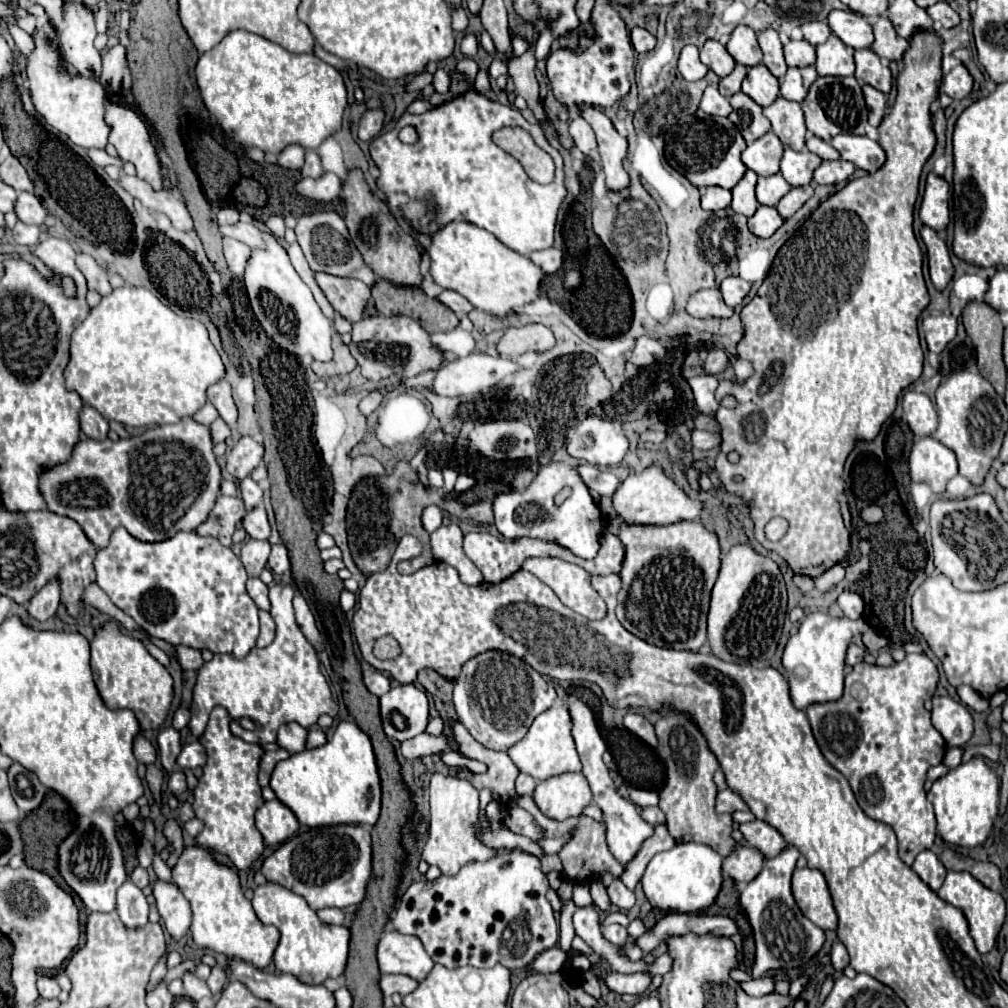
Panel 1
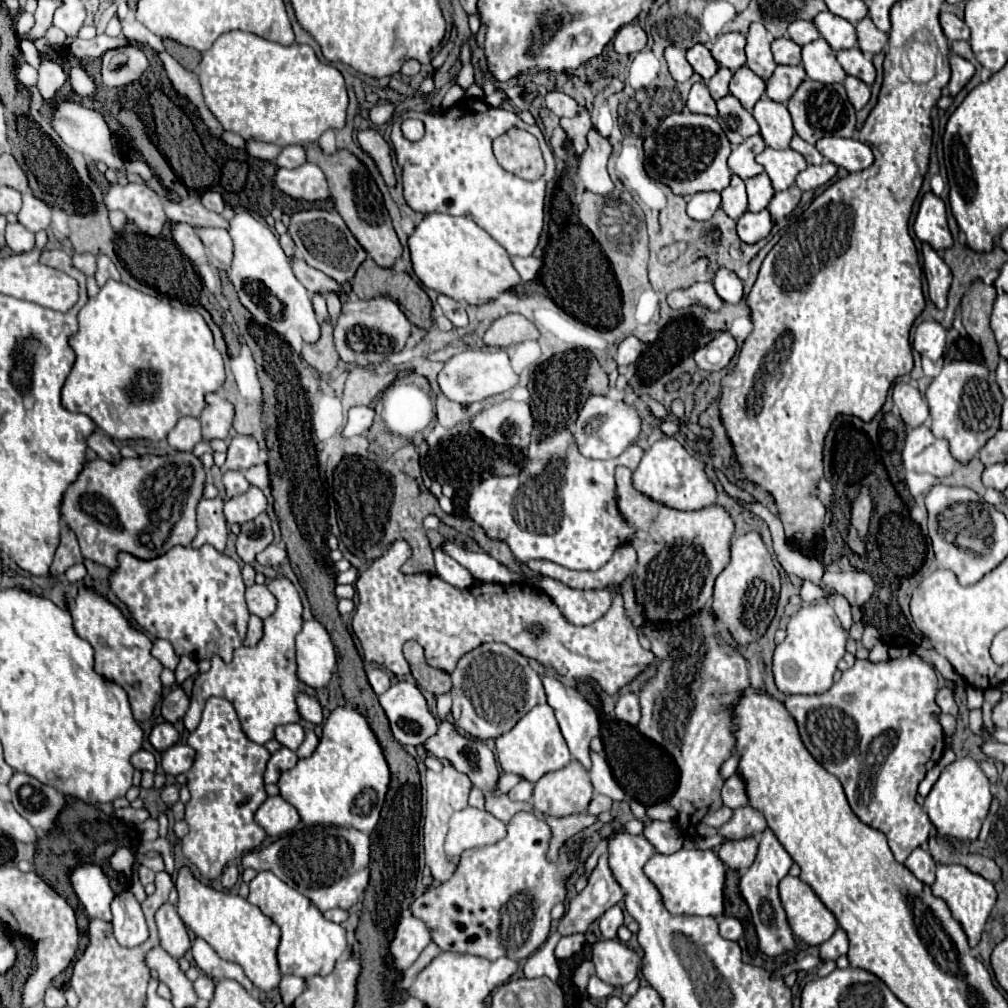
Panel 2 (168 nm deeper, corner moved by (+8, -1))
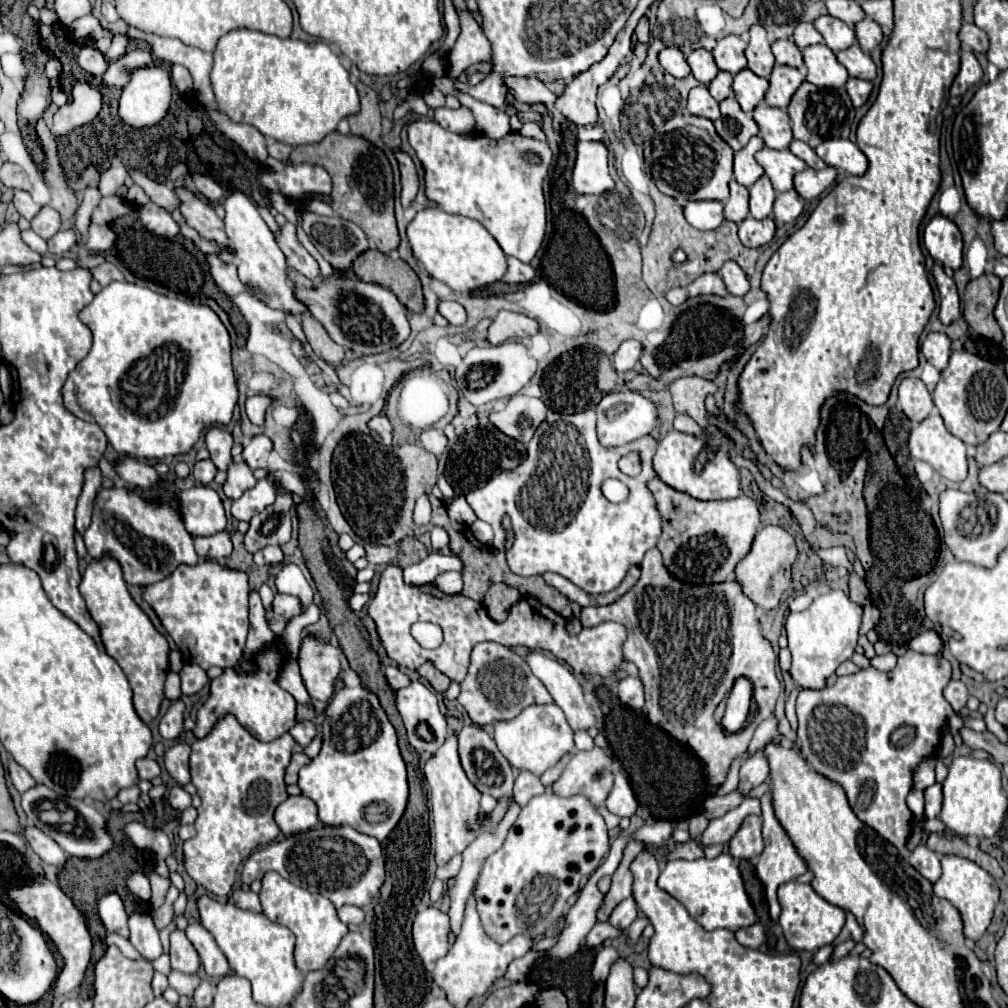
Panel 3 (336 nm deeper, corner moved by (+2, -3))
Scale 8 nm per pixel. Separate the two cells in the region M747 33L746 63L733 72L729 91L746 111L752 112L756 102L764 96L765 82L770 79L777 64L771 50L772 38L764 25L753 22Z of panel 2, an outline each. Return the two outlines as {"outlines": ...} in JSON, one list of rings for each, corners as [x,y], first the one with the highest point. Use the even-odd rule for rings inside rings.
{"outlines":[[[[753,22],[747,33],[745,67],[750,68],[766,82],[777,66],[771,50],[772,38],[762,23]]],[[[745,66],[733,72],[732,78],[730,78],[730,94],[736,97],[740,105],[749,112],[752,112],[756,102],[764,96],[765,89],[764,79],[758,77],[754,71]]]]}

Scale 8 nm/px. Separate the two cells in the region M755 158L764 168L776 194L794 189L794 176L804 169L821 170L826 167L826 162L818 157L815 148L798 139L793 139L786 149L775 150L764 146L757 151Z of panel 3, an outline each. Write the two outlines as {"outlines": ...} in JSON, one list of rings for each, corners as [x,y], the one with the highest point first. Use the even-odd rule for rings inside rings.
{"outlines":[[[[793,139],[789,145],[789,151],[802,159],[802,161],[805,161],[808,168],[821,170],[826,167],[826,162],[818,157],[815,148],[812,148],[808,143],[804,143],[804,141]]],[[[764,146],[755,158],[764,168],[776,194],[794,189],[794,176],[808,168],[806,162],[793,155],[789,148],[775,150]]]]}

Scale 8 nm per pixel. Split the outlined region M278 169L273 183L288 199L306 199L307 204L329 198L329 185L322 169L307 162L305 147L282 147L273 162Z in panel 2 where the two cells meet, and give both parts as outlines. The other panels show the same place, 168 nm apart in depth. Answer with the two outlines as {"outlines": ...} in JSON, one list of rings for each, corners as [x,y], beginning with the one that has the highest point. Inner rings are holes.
{"outlines":[[[[287,145],[287,147],[281,148],[273,163],[278,168],[294,169],[306,162],[305,147],[301,145]]],[[[303,163],[294,169],[278,168],[273,183],[288,199],[306,199],[307,204],[329,198],[329,185],[322,169]]]]}

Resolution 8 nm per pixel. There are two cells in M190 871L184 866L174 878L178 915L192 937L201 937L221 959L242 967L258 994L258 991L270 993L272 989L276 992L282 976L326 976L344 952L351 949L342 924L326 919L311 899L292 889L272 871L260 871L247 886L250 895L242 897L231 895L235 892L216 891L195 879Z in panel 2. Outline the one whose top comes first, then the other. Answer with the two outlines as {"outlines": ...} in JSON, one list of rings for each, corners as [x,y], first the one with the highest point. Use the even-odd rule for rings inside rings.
{"outlines":[[[[184,866],[177,873],[174,882],[178,892],[177,913],[189,928],[192,937],[201,937],[221,959],[242,967],[256,993],[270,993],[272,989],[276,992],[283,976],[277,959],[280,927],[264,915],[259,907],[248,902],[246,896],[231,895],[235,892],[230,891],[216,891],[212,886],[195,879],[190,871],[188,866]]],[[[260,871],[250,881],[246,894],[247,901],[260,908],[260,911],[273,919],[280,927],[281,938],[277,949],[277,959],[283,976],[307,978],[314,975],[326,976],[334,970],[337,960],[351,949],[347,943],[346,931],[342,924],[324,917],[311,899],[295,891],[274,875],[272,871]]]]}

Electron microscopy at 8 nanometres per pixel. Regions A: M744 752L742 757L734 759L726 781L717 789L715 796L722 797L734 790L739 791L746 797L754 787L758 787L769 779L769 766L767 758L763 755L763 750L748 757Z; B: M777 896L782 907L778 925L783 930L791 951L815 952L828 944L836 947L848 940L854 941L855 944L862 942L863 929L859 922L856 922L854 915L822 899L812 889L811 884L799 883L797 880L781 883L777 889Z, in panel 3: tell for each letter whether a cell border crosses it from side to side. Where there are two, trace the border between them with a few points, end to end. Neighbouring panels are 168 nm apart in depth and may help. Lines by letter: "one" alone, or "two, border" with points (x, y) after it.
A: two, border (749, 757), (739, 767), (737, 789)
B: two, border (845, 912), (843, 926), (831, 943)

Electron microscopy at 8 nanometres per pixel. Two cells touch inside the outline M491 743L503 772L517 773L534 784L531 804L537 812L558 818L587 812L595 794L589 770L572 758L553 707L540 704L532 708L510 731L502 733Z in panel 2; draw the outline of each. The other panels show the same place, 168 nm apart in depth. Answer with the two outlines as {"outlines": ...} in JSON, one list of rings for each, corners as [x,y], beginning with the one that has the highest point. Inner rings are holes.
{"outlines":[[[[540,704],[532,708],[518,720],[518,723],[515,723],[514,727],[510,728],[510,731],[502,733],[491,743],[495,747],[497,762],[503,772],[517,773],[532,784],[536,784],[536,781],[546,773],[562,769],[572,759],[555,717],[554,709],[548,704]]],[[[572,758],[562,769],[546,773],[536,781],[531,804],[541,814],[567,817],[587,812],[593,794],[589,770]]]]}

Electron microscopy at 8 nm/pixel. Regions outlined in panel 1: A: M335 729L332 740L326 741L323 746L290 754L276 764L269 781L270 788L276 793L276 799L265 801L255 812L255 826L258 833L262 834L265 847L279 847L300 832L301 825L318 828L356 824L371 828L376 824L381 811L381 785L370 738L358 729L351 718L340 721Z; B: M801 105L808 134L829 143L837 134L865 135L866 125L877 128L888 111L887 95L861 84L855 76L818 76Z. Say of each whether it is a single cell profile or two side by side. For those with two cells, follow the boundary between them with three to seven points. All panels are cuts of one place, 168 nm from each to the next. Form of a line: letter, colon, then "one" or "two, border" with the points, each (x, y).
A: two, border (276, 799), (279, 799), (294, 814), (300, 825)
B: two, border (863, 84), (861, 87), (869, 123)

